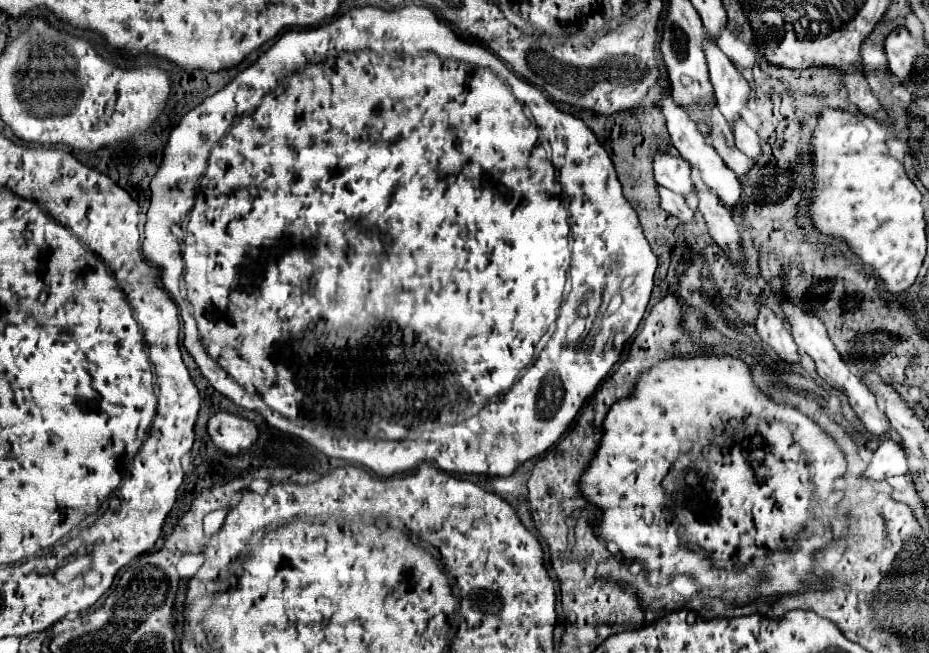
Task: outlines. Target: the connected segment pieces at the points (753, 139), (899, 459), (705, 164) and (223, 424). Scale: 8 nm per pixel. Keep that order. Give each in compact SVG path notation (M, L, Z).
M738 116L736 120L732 120L730 124L732 132L734 132L734 138L736 138L736 146L750 158L756 158L758 152L760 152L760 146L758 146L758 134L748 126L748 122Z
M884 440L872 456L872 462L862 472L862 478L868 480L886 480L908 472L908 458L900 444L894 440Z
M668 88L668 90L662 94L660 108L662 108L662 114L666 116L668 132L670 132L672 144L676 146L676 150L680 152L680 156L682 156L684 160L688 160L688 162L698 170L700 180L702 180L710 190L714 190L726 206L734 206L734 204L738 202L738 198L740 198L740 182L738 182L736 174L722 162L722 158L716 154L716 150L708 144L708 140L704 138L704 134L696 128L696 122L694 122L692 118L688 118L688 112L684 112L682 106L676 106L676 102L672 100L672 88Z
M218 412L208 420L208 434L218 450L232 456L242 448L250 448L258 438L258 430L250 420L230 412Z

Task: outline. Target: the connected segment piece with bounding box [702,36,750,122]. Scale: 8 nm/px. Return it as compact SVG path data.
M708 36L704 38L702 48L704 48L706 62L708 62L710 82L714 86L714 94L718 98L718 108L730 122L746 106L750 86L742 78L738 68L730 62L730 58L718 48L718 44L712 44L712 40L708 40Z

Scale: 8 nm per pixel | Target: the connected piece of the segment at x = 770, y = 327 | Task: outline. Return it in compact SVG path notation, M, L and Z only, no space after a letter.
M762 308L760 316L756 320L756 332L768 346L774 348L778 358L786 364L800 364L800 354L796 350L796 344L792 340L790 328L784 320L774 316L770 310Z

